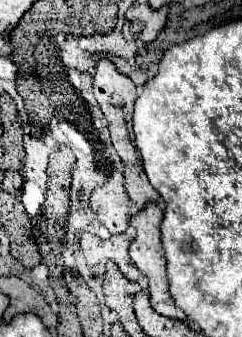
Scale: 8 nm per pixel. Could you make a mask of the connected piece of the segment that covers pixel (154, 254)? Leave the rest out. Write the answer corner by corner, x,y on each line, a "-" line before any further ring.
154,202
146,204
144,210
140,210
136,216
130,218
130,226
136,228
136,238
130,244
130,258
140,268
140,272
148,278
148,290
150,290
150,304
158,310
158,314
166,314
168,318
186,320
188,318
174,306
170,292
168,292
168,278
166,278
166,264
164,264
164,252
160,246
160,220
162,220
162,208

